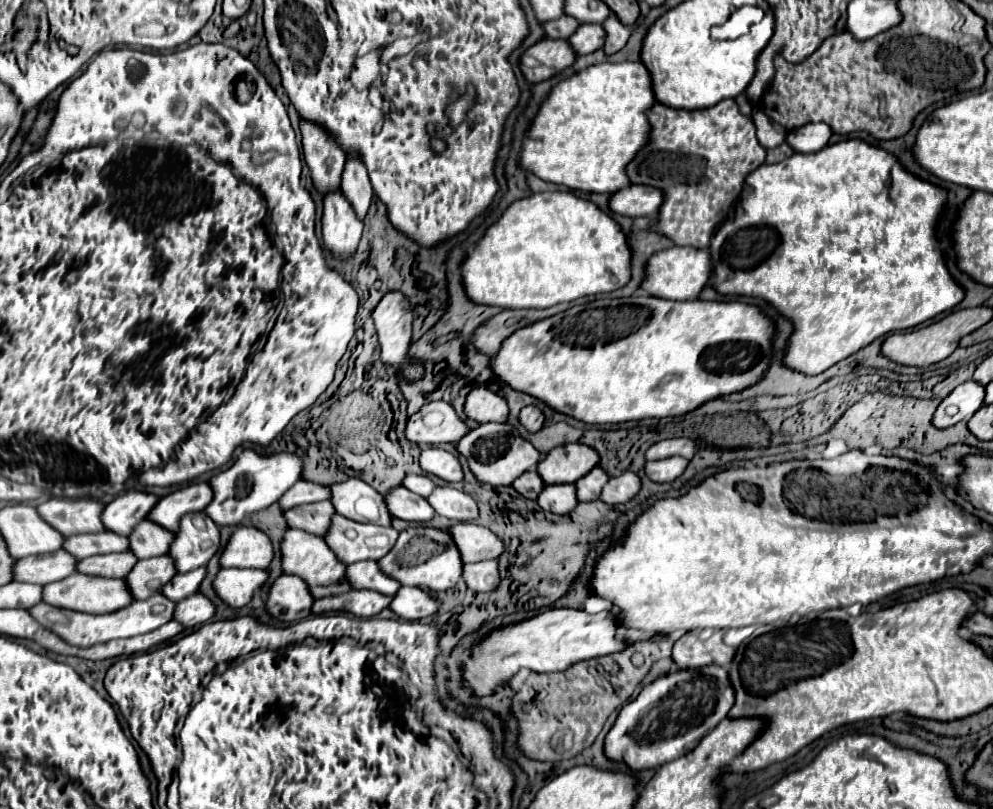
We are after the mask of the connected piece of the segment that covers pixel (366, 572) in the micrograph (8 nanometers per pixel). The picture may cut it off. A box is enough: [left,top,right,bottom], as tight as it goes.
[345,561,399,595]

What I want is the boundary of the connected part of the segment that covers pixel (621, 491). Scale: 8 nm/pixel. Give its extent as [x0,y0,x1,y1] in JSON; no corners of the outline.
[599,473,641,505]

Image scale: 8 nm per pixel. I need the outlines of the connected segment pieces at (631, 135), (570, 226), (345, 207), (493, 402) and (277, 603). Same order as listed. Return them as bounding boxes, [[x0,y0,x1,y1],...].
[[517,63,655,193],[461,191,629,309],[323,191,363,259],[465,387,509,423],[265,575,311,621]]

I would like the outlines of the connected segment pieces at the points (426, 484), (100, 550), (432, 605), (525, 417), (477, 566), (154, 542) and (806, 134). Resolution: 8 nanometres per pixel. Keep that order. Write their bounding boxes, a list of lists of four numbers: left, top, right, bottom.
[[401,475,437,497],[61,531,127,559],[389,587,439,621],[519,405,543,433],[463,561,499,591],[129,521,171,559],[785,123,831,153]]

